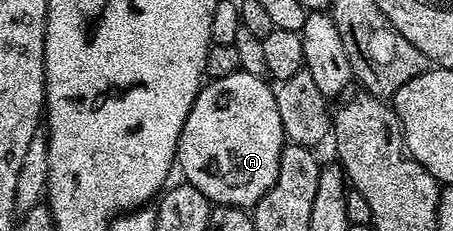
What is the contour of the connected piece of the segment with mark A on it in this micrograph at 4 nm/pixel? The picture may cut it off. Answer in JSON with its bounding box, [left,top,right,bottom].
[176,69,286,207]

